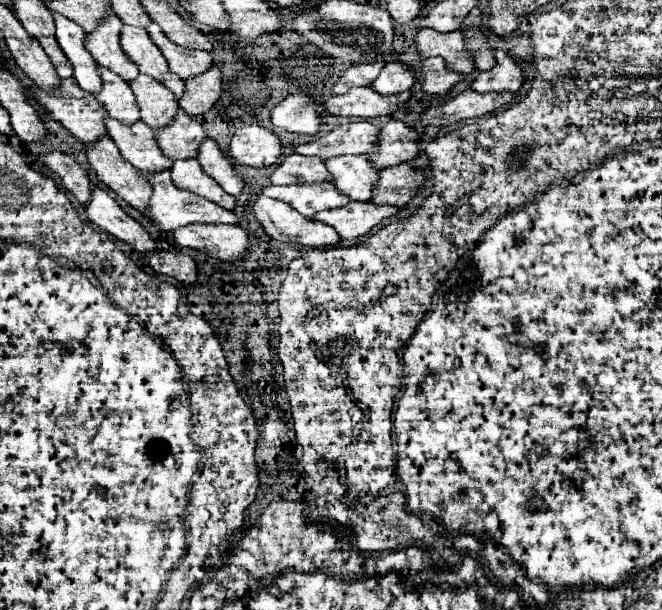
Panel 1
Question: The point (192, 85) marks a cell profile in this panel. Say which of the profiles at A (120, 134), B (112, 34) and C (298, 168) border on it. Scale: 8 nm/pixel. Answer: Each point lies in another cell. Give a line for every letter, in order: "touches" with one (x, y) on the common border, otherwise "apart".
A: apart
B: apart
C: apart

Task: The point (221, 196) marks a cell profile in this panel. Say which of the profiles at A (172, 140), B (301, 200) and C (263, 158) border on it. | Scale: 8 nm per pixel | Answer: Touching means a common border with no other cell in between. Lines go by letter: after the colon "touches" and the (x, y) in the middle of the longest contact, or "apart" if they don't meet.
A: touches (183, 159)
B: apart
C: apart

